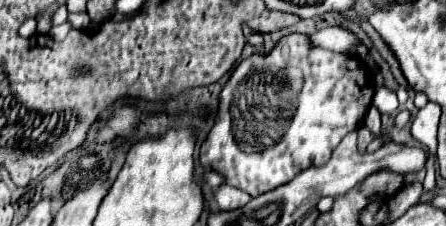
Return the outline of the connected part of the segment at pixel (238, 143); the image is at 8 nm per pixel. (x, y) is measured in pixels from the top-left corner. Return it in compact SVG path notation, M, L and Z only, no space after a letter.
M290 34L278 42L272 54L256 54L240 62L220 94L218 120L200 148L202 166L220 172L226 184L248 192L252 198L290 182L298 172L328 162L340 140L360 128L372 104L374 78L366 66L348 54L312 48L308 36Z

